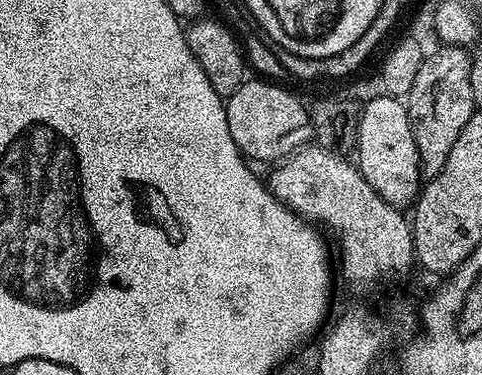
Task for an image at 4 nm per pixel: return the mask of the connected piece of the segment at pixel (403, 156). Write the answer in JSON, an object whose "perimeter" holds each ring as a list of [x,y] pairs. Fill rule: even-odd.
{"perimeter":[[[378,93],[375,99],[370,99],[360,107],[358,116],[358,142],[356,144],[356,166],[361,171],[364,181],[380,193],[380,197],[393,207],[406,209],[417,200],[419,191],[424,186],[424,176],[419,165],[416,141],[412,137],[412,125],[410,124],[410,112],[407,104],[401,98],[385,93]]]}

